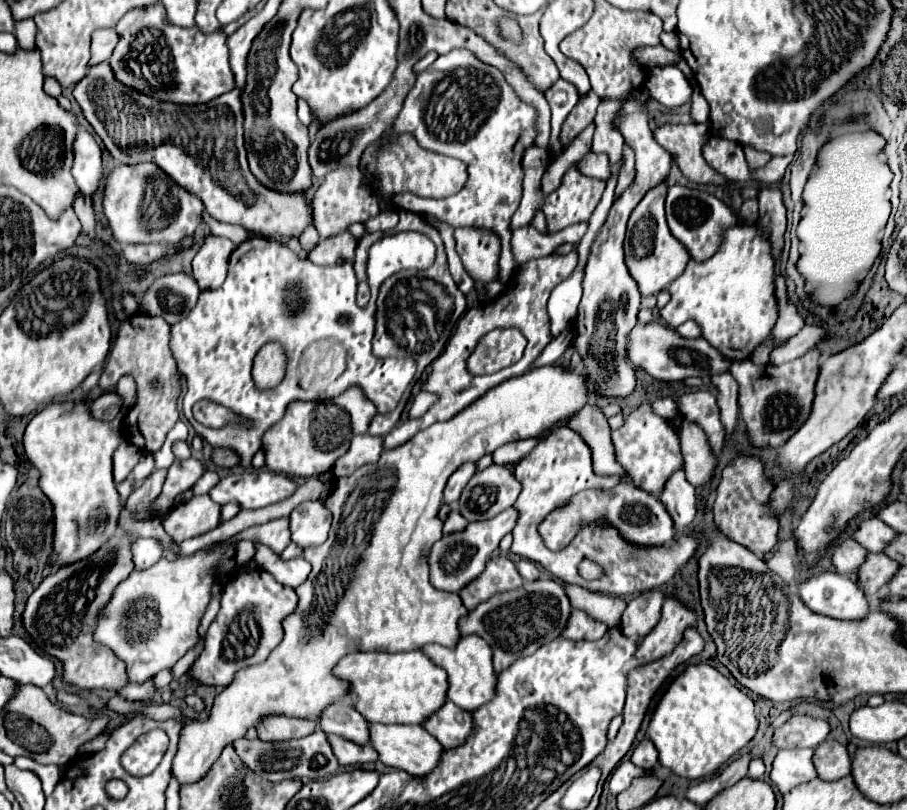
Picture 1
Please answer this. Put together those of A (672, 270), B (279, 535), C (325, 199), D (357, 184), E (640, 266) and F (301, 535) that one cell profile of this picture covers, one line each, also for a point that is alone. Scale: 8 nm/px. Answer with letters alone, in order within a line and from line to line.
A E
B
C D
F

